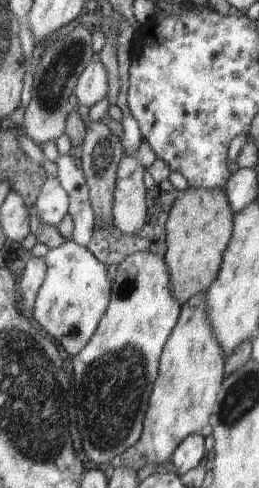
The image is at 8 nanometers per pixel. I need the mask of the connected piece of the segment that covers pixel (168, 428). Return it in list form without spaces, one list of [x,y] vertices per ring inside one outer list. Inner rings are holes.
[[[206,293],[194,294],[188,302],[181,305],[178,322],[170,333],[162,351],[157,378],[150,393],[149,407],[143,422],[142,436],[138,442],[141,456],[148,464],[158,466],[170,460],[178,444],[191,434],[201,434],[204,425],[209,423],[212,406],[215,403],[220,386],[224,380],[225,357],[218,338],[210,326],[210,318],[206,316]]]

